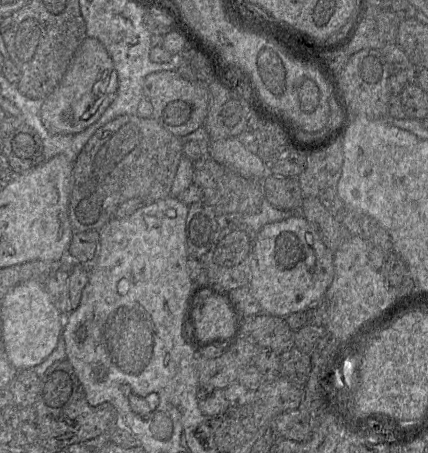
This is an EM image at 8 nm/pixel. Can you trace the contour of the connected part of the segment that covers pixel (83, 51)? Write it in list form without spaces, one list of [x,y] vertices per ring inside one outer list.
[[[86,37],[75,52],[61,82],[47,96],[40,109],[45,128],[52,135],[77,134],[97,122],[118,90],[117,72],[104,46],[93,37]]]

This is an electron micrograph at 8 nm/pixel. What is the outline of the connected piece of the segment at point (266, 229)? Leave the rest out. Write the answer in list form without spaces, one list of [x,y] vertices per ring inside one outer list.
[[[301,213],[264,225],[256,233],[251,254],[249,290],[261,307],[261,312],[285,318],[291,313],[305,311],[324,298],[334,278],[333,252],[321,240],[318,233]]]

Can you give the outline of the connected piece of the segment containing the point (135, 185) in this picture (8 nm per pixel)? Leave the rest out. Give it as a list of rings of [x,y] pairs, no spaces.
[[[120,115],[91,136],[74,161],[68,218],[73,232],[97,231],[118,206],[132,198],[155,202],[170,195],[182,154],[182,140],[153,118]]]

